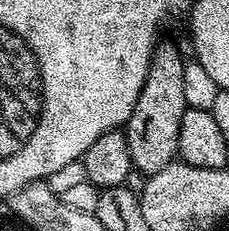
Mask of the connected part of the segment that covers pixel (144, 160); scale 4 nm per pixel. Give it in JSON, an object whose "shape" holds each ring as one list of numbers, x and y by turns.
{"shape":[[161,42,152,52,142,93,138,93,138,101,134,101,134,113,124,126,133,168,137,172,154,174,177,158,178,132,189,106,188,87,184,84,184,59,174,44]]}

